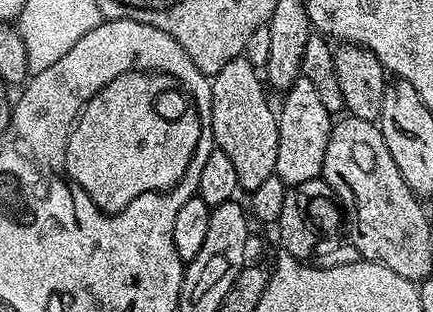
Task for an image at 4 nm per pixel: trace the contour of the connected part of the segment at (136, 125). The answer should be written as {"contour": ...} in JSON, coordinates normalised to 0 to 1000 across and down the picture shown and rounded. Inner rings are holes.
{"contour":[[[303,224],[282,234],[273,247],[263,247],[263,260],[254,260],[236,285],[226,285],[226,298],[217,298],[217,311],[208,311],[208,324],[194,353],[176,372],[176,391],[166,401],[166,423],[159,426],[159,446],[152,452],[148,548],[159,577],[208,631],[212,660],[226,667],[242,689],[266,689],[309,644],[314,631],[323,631],[330,619],[383,612],[409,590],[418,577],[423,554],[434,548],[436,522],[448,503],[448,478],[457,478],[457,452],[462,449],[462,375],[450,353],[434,349],[427,369],[416,369],[409,381],[386,381],[379,369],[360,359],[360,314],[386,285],[400,276],[402,256],[393,240],[374,240],[346,228]]]}

